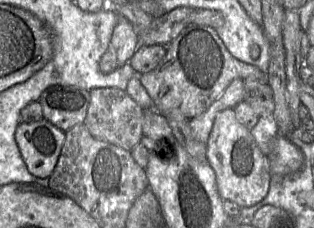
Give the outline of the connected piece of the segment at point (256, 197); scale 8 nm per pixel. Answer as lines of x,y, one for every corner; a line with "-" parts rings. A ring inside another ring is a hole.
224,109
216,115
206,143
206,161
215,172
217,189
223,200
247,208
266,197
271,177
269,159
260,151
251,132
237,119
234,109

